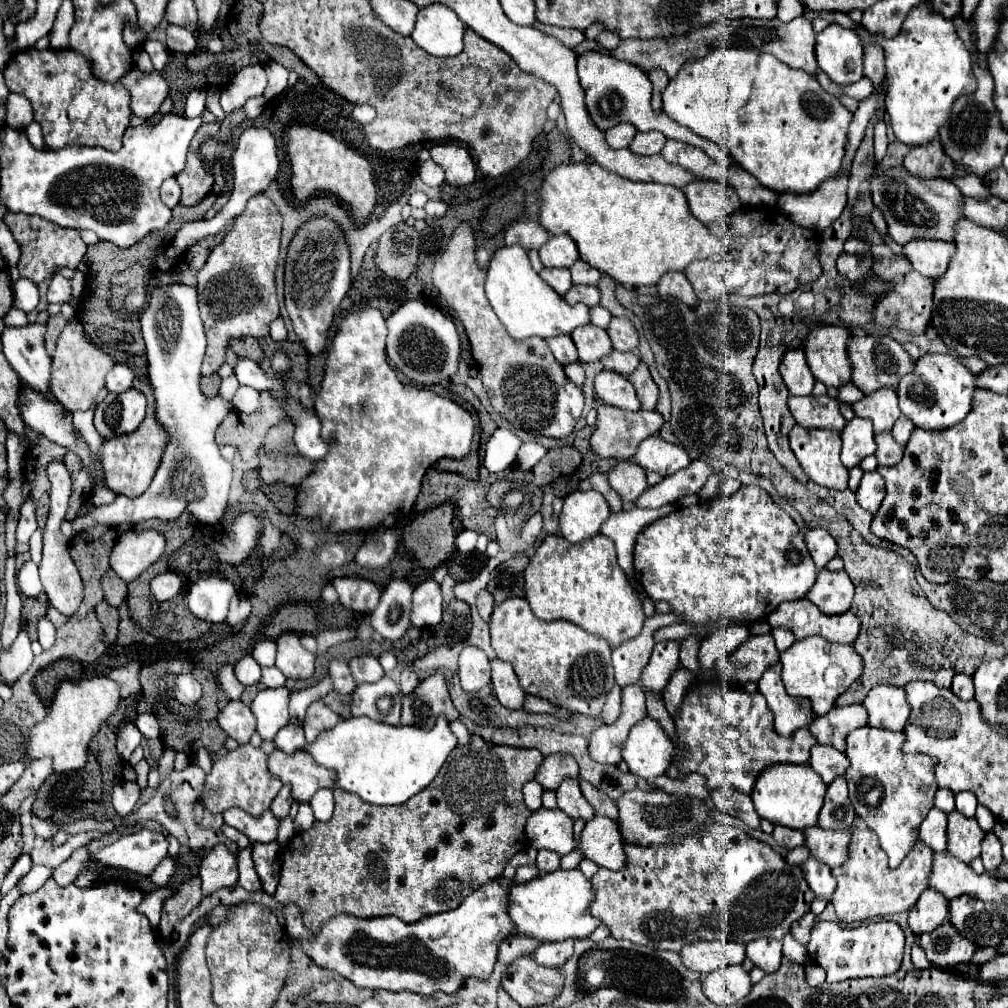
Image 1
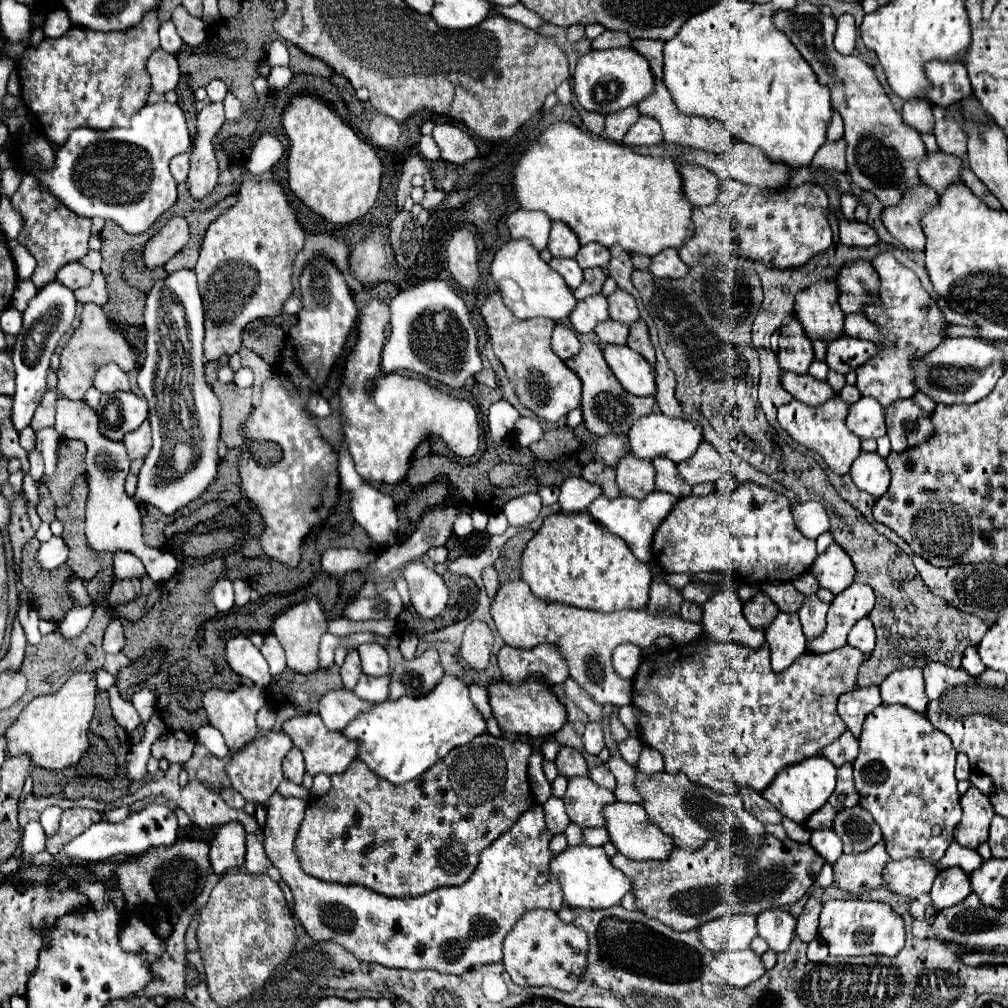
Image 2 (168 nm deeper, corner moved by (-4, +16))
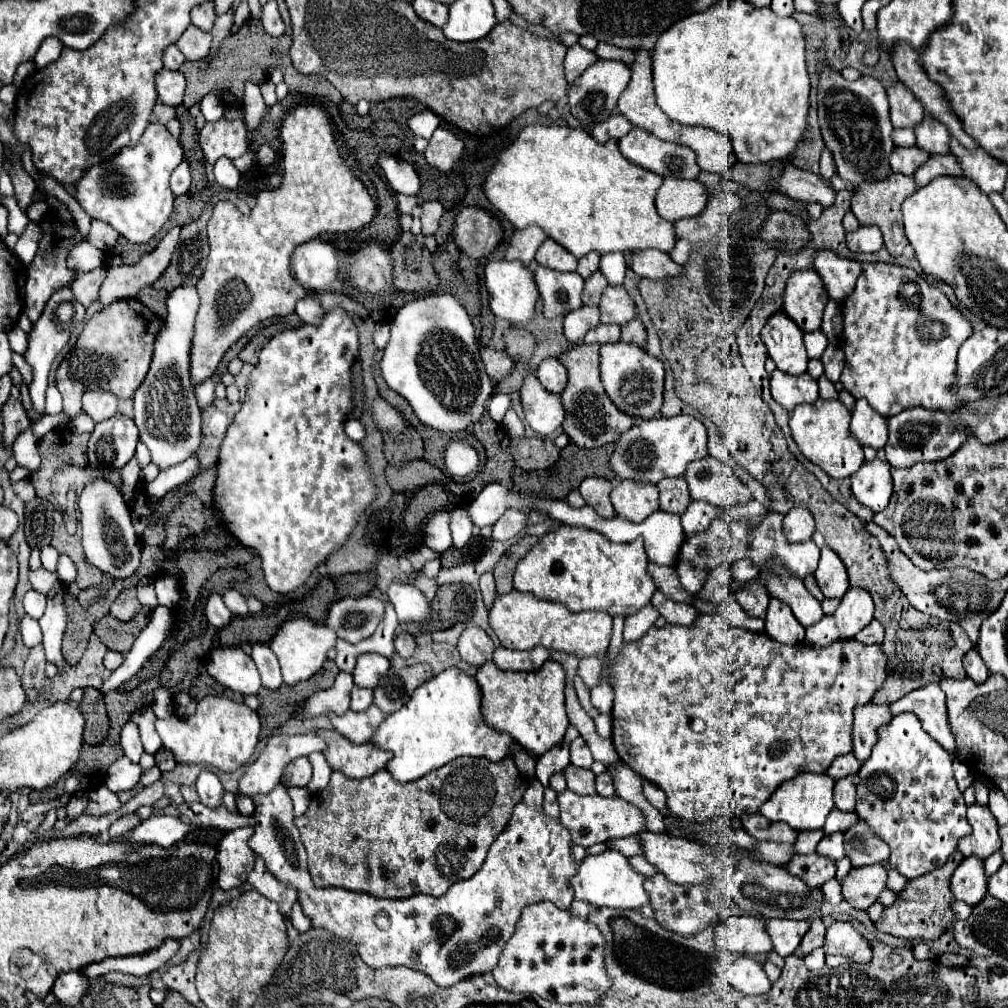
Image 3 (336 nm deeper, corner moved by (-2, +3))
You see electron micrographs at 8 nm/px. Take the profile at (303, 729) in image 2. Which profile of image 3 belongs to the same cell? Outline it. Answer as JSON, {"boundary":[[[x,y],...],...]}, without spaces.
{"boundary":[[[316,729],[318,737],[326,741],[326,749],[322,751],[330,769],[340,771],[346,777],[362,779],[370,777],[372,773],[386,767],[390,753],[382,751],[374,745],[354,745],[346,741],[342,735],[334,733],[332,729]]]}

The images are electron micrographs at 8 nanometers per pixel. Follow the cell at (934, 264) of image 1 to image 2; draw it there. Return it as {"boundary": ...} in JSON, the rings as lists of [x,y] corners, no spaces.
{"boundary":[[[920,184],[918,188],[908,190],[900,204],[888,206],[882,210],[882,222],[886,230],[898,240],[900,246],[906,250],[922,252],[924,250],[924,232],[918,224],[920,212],[928,208],[928,204],[936,202],[936,192],[928,184]]]}

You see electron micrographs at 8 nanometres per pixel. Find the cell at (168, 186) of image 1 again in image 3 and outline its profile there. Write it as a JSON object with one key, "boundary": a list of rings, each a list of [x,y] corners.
{"boundary":[[[182,161],[182,163],[174,169],[174,173],[172,173],[172,177],[170,177],[170,187],[172,187],[172,193],[174,193],[174,195],[188,193],[188,189],[190,189],[190,167],[188,167],[186,161]]]}

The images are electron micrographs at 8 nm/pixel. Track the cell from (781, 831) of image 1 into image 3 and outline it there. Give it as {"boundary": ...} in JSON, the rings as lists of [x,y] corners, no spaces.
{"boundary":[[[834,809],[834,811],[828,815],[826,823],[824,823],[824,835],[836,833],[836,831],[846,831],[846,829],[852,827],[856,821],[858,821],[858,815],[856,815],[856,813],[844,813],[844,811]]]}

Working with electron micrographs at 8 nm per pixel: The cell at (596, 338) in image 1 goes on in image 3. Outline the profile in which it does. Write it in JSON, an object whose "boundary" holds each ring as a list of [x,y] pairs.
{"boundary":[[[580,307],[576,311],[570,311],[564,317],[564,335],[570,343],[578,345],[582,343],[582,337],[588,329],[594,329],[594,325],[600,323],[600,311],[598,307]]]}

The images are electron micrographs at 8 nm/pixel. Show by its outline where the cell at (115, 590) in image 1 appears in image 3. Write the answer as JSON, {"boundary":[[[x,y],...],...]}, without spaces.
{"boundary":[[[124,589],[118,599],[110,607],[110,615],[118,617],[120,621],[130,621],[140,611],[140,601],[136,599],[136,589]]]}

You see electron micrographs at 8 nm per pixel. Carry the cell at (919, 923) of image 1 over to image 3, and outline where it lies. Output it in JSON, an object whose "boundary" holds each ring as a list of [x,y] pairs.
{"boundary":[[[968,857],[964,859],[950,881],[950,893],[954,901],[964,901],[968,905],[976,905],[986,895],[986,875],[982,869],[982,859]]]}

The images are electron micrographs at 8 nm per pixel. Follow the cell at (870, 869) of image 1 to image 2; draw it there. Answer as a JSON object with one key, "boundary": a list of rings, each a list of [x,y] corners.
{"boundary":[[[884,840],[862,854],[842,854],[834,868],[834,886],[848,892],[864,892],[882,888],[882,870],[890,856],[886,854]]]}

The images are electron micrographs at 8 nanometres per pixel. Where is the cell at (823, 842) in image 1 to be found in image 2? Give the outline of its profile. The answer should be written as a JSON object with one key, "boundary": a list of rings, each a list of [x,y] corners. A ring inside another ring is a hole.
{"boundary":[[[860,806],[844,808],[840,812],[840,816],[836,816],[834,832],[842,838],[846,854],[866,852],[872,848],[872,844],[880,842],[880,838],[882,838],[880,826]],[[848,832],[850,832],[850,836],[848,836]]]}

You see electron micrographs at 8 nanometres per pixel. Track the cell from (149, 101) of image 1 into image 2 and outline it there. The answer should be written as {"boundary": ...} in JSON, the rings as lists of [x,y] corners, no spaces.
{"boundary":[[[162,48],[152,52],[152,56],[148,58],[148,72],[152,78],[152,90],[154,92],[166,94],[178,86],[178,80],[180,80],[178,60],[174,54],[164,52]]]}

